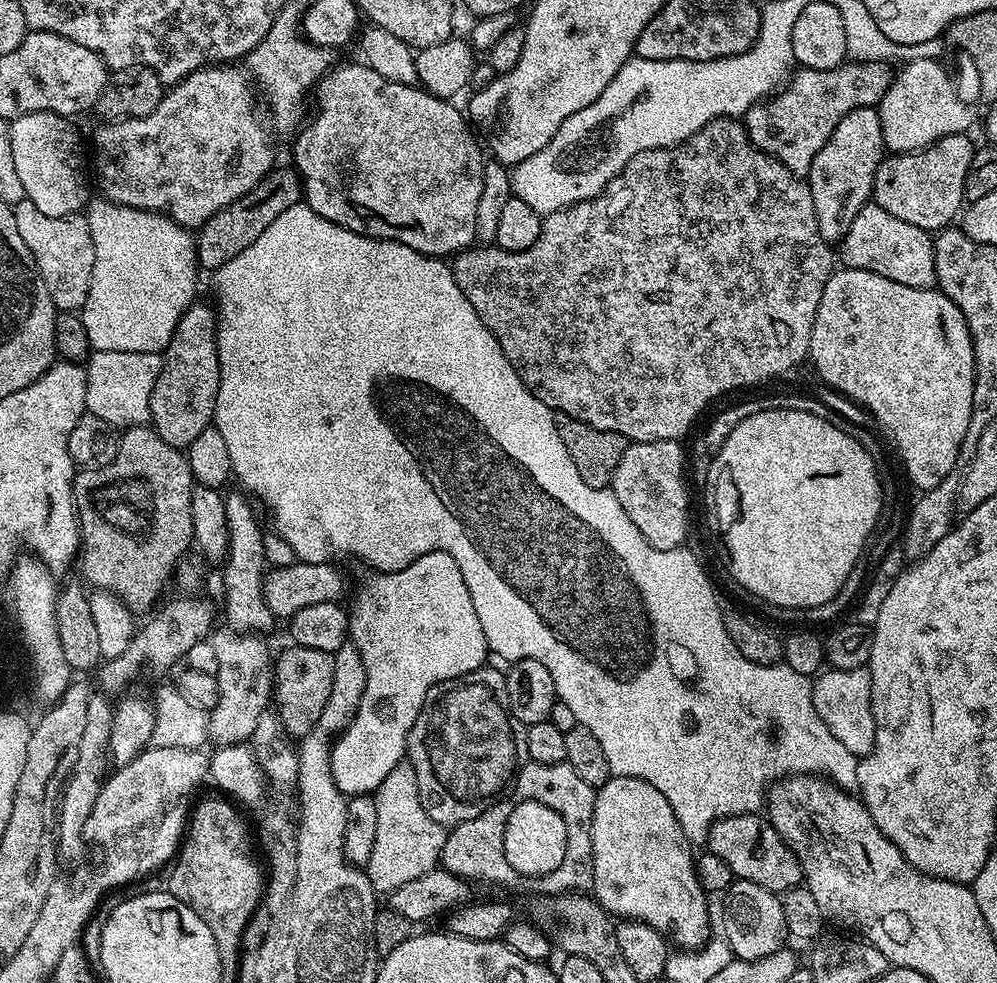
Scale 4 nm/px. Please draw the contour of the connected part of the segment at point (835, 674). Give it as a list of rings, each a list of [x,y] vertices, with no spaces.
[[[867,667],[854,670],[828,668],[812,680],[812,701],[818,718],[826,722],[826,730],[850,750],[857,758],[870,754],[874,746],[874,716],[872,714],[872,695],[870,694],[870,674]]]

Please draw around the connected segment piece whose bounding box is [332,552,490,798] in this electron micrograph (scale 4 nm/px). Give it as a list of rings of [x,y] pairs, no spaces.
[[[431,552],[422,558],[418,558],[410,566],[406,566],[397,572],[376,572],[372,577],[357,590],[352,596],[352,606],[347,609],[348,613],[348,635],[350,643],[358,646],[358,654],[362,654],[362,662],[366,666],[366,694],[362,694],[362,702],[358,706],[358,714],[350,722],[350,726],[344,729],[339,736],[335,737],[332,745],[332,773],[338,790],[345,797],[367,796],[375,793],[376,789],[386,782],[386,774],[394,770],[405,759],[408,750],[408,731],[414,726],[418,714],[422,710],[422,702],[426,702],[426,694],[438,682],[453,680],[459,676],[465,676],[471,672],[485,667],[489,647],[486,638],[482,634],[482,622],[478,622],[478,614],[474,610],[474,602],[470,602],[470,590],[466,590],[466,581],[462,579],[462,570],[458,570],[458,562],[450,558],[445,552]]]

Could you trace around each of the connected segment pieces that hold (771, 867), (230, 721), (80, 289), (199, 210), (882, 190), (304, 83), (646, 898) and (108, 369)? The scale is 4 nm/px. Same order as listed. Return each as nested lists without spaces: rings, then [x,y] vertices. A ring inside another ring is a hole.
[[[747,812],[741,816],[724,816],[714,821],[708,832],[706,848],[707,851],[718,854],[718,858],[722,858],[726,866],[730,866],[735,879],[758,882],[758,886],[777,894],[801,883],[798,858],[763,815]]]
[[[229,627],[215,629],[209,640],[218,656],[218,702],[208,712],[209,739],[219,747],[247,743],[257,729],[258,719],[269,709],[274,694],[274,658],[263,637],[235,632]]]
[[[28,199],[14,205],[12,213],[18,234],[22,234],[22,242],[26,242],[56,309],[61,312],[79,310],[86,302],[90,274],[94,270],[94,238],[90,238],[87,215],[50,218],[50,214],[42,214],[42,210],[38,210],[38,206]]]
[[[236,66],[200,68],[196,72],[191,72],[185,80],[179,80],[176,84],[171,85],[165,91],[162,102],[158,102],[158,106],[150,114],[130,116],[115,122],[101,123],[101,128],[92,136],[92,148],[96,151],[96,172],[94,168],[94,176],[95,179],[96,176],[100,179],[100,188],[104,191],[101,192],[103,199],[111,200],[114,204],[121,204],[123,208],[138,208],[141,212],[158,212],[169,216],[174,223],[181,224],[186,229],[196,230],[199,229],[201,224],[207,222],[211,216],[218,214],[218,210],[230,206],[230,202],[234,202],[250,190],[254,190],[254,186],[258,186],[258,182],[262,182],[262,178],[266,178],[277,163],[276,152],[272,149],[274,132],[266,123],[266,120],[266,125],[264,125],[264,120],[260,117],[255,102],[252,101],[253,81],[241,69],[240,72],[236,69]]]
[[[968,134],[947,136],[919,152],[885,155],[876,171],[872,200],[882,206],[886,214],[894,214],[894,218],[902,218],[902,222],[910,222],[923,232],[935,234],[949,227],[955,221],[952,219],[961,215],[965,203],[966,170],[970,170],[974,151],[970,137]]]
[[[288,3],[278,14],[274,26],[270,26],[266,38],[262,38],[262,42],[258,42],[258,46],[250,50],[246,57],[247,75],[255,81],[259,91],[260,88],[264,91],[264,96],[268,99],[268,108],[272,111],[271,123],[277,133],[292,134],[301,127],[305,119],[304,99],[307,96],[309,99],[316,85],[334,67],[333,49],[319,48],[317,44],[304,39],[302,35],[304,9],[303,3]]]
[[[612,775],[601,788],[596,789],[596,801],[594,802],[594,814],[592,815],[592,886],[590,892],[596,903],[605,912],[616,918],[646,922],[646,926],[652,926],[654,930],[667,934],[671,943],[677,949],[700,948],[710,939],[710,932],[708,932],[708,900],[710,900],[710,896],[709,893],[702,890],[702,886],[696,877],[696,861],[693,849],[678,826],[678,818],[674,818],[674,810],[670,810],[670,802],[666,802],[663,794],[654,786],[650,786],[650,782],[646,782],[642,778]]]
[[[102,350],[92,352],[86,361],[86,412],[102,418],[113,430],[138,428],[151,421],[150,394],[162,370],[163,355],[158,352],[131,352],[130,350]]]

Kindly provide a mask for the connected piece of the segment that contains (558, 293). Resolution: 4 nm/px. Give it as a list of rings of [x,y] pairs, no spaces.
[[[717,118],[711,120],[702,130],[698,130],[691,138],[682,144],[675,144],[672,148],[655,148],[646,150],[634,158],[605,188],[603,188],[593,200],[579,200],[577,204],[572,204],[568,208],[563,208],[557,212],[547,213],[543,217],[538,234],[538,242],[530,246],[530,250],[521,252],[507,252],[495,246],[473,246],[464,249],[451,261],[452,276],[456,280],[456,285],[462,290],[462,294],[474,306],[478,318],[482,318],[485,326],[496,336],[496,341],[502,346],[506,358],[514,366],[516,373],[522,378],[522,382],[528,390],[538,397],[547,408],[556,412],[565,412],[570,418],[578,418],[578,422],[586,422],[598,430],[610,430],[614,434],[622,434],[629,442],[658,442],[659,440],[680,440],[692,428],[692,423],[704,412],[704,407],[711,400],[716,400],[719,396],[724,396],[727,392],[732,392],[735,388],[744,388],[747,384],[760,384],[763,380],[772,380],[775,376],[780,376],[783,372],[788,372],[796,367],[802,360],[809,359],[808,347],[810,346],[810,334],[814,330],[814,314],[818,314],[818,302],[822,302],[822,290],[826,282],[832,277],[834,271],[834,248],[829,241],[818,234],[818,218],[814,214],[814,198],[808,189],[807,179],[795,176],[791,170],[782,162],[778,162],[773,156],[768,156],[765,152],[759,152],[750,142],[748,129],[736,118]]]

